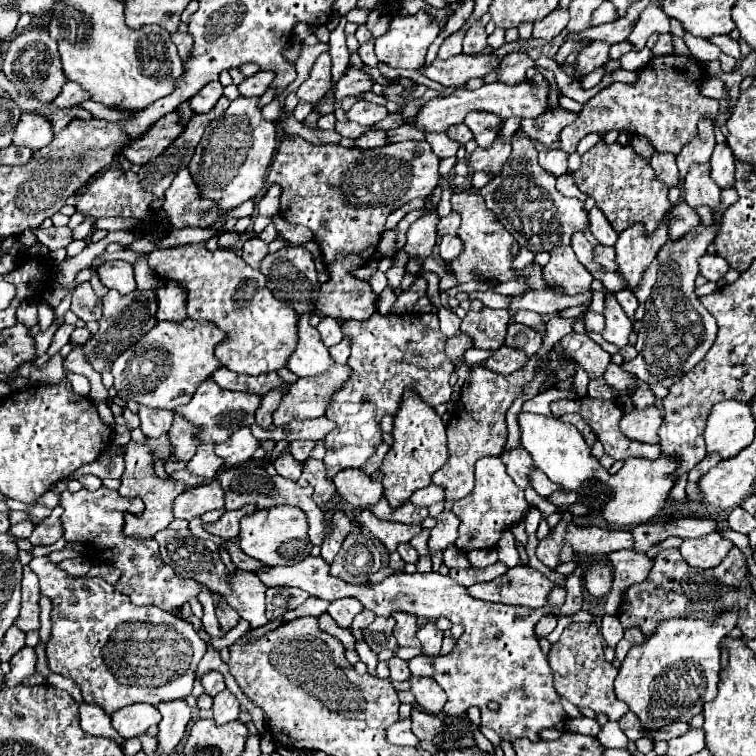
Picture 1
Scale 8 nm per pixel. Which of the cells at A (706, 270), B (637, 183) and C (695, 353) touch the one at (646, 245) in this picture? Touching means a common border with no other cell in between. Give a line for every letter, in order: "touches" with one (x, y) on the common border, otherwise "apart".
A: apart
B: touches (642, 226)
C: touches (660, 247)

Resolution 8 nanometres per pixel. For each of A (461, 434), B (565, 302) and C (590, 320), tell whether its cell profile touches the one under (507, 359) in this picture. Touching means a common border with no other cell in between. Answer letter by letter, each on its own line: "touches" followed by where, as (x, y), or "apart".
A: touches (502, 373)
B: apart
C: apart

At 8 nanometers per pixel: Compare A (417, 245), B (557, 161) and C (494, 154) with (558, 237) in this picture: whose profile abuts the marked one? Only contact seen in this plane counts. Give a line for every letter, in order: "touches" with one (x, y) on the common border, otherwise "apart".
A: apart
B: touches (545, 169)
C: touches (505, 160)

